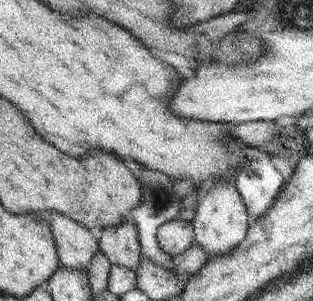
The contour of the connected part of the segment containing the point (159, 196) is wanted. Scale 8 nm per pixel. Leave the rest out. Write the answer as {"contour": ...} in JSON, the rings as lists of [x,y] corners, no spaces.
{"contour":[[[123,158],[123,162],[134,173],[134,176],[141,181],[140,183],[143,187],[141,202],[130,212],[130,218],[134,220],[138,232],[141,254],[148,257],[151,263],[159,265],[179,276],[179,273],[174,271],[172,255],[165,253],[165,250],[159,246],[157,240],[157,233],[161,225],[171,220],[181,220],[182,199],[177,197],[173,190],[173,185],[176,183],[167,174],[147,168],[131,158]]]}

